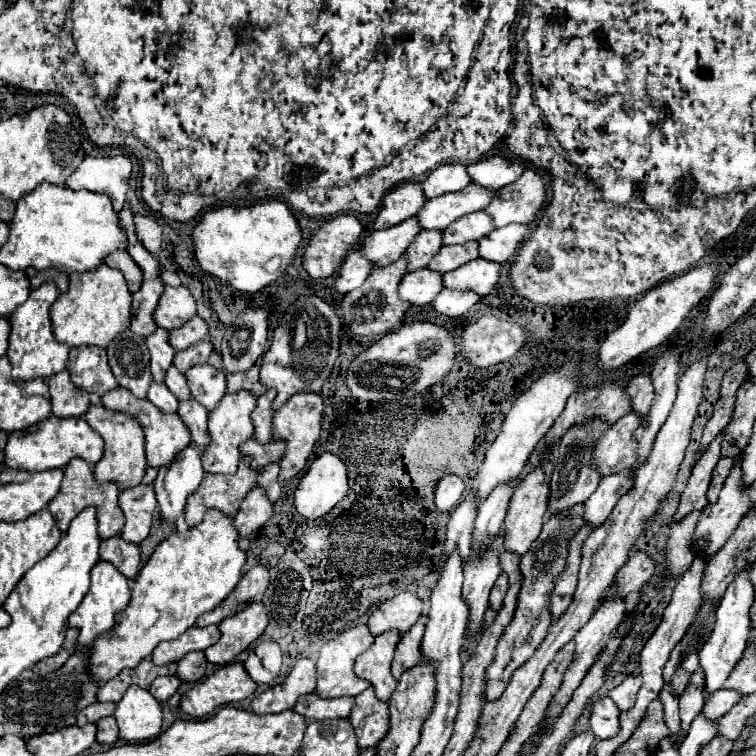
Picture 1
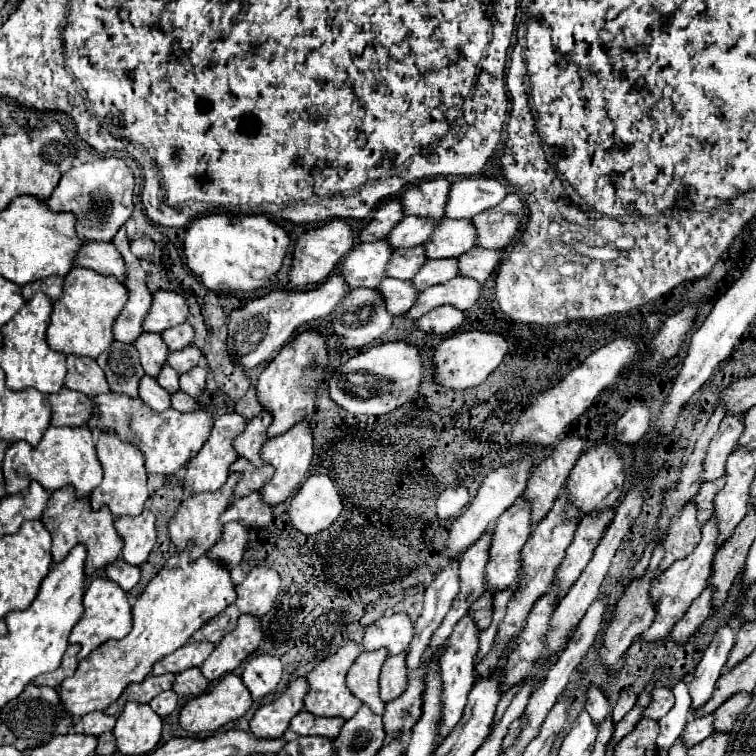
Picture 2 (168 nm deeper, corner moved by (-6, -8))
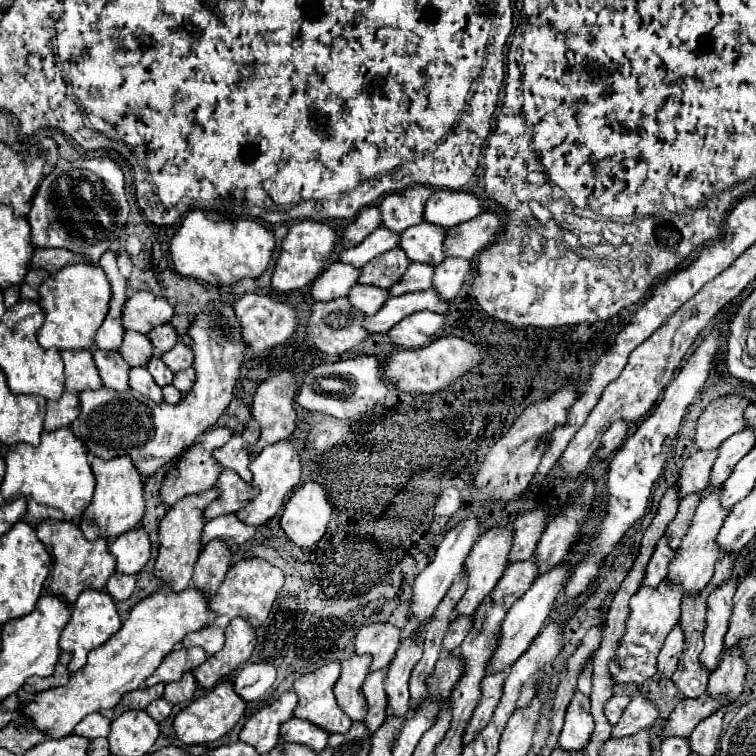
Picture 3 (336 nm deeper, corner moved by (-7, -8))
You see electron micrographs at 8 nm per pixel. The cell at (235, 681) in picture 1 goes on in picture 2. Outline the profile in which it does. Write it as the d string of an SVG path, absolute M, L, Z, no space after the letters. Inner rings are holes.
M226 674L208 694L196 696L184 704L184 708L180 710L180 726L192 734L216 732L230 720L244 716L250 706L252 706L252 696L250 696L250 690L242 684L242 678L236 674Z

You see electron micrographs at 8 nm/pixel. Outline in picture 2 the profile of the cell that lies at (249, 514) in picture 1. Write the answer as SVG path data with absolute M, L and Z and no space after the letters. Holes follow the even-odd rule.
M242 522L226 524L222 538L210 550L210 556L216 560L222 560L222 564L228 568L234 568L242 560L250 532L252 532L252 528L248 524L242 524Z

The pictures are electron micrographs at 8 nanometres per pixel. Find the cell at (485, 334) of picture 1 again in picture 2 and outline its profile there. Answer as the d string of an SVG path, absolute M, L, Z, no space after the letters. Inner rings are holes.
M472 330L472 332L460 332L454 334L446 340L442 340L436 346L434 354L434 364L436 364L436 374L434 380L440 382L446 388L472 388L484 382L496 366L502 364L504 356L510 352L508 340L496 332L482 332L482 330Z

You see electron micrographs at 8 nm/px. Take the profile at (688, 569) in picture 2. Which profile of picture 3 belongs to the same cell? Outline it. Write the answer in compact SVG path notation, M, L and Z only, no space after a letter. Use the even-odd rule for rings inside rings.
M661 582L657 590L653 588L639 588L637 594L629 600L629 616L625 620L625 634L619 642L619 648L615 652L615 658L609 662L609 674L615 684L643 684L643 680L649 680L657 668L657 654L681 616L681 600L683 594L679 588L671 586L667 582Z

